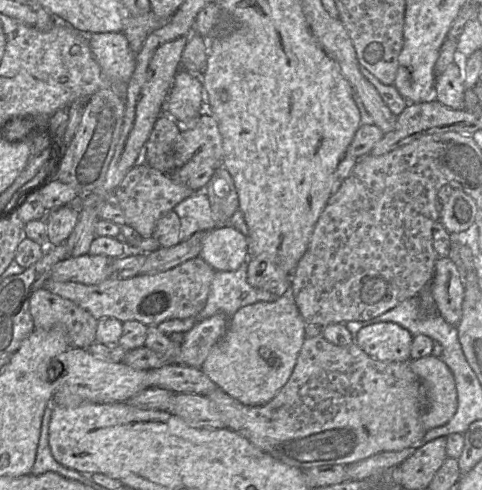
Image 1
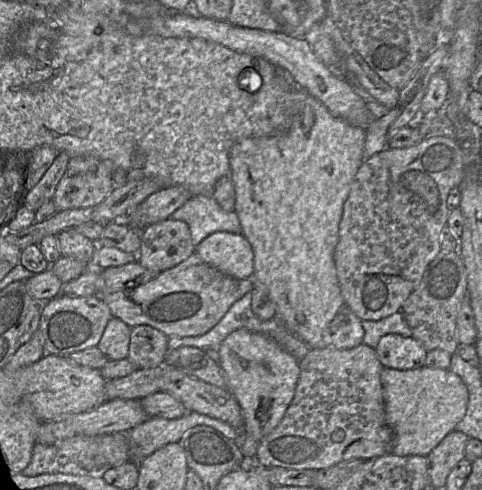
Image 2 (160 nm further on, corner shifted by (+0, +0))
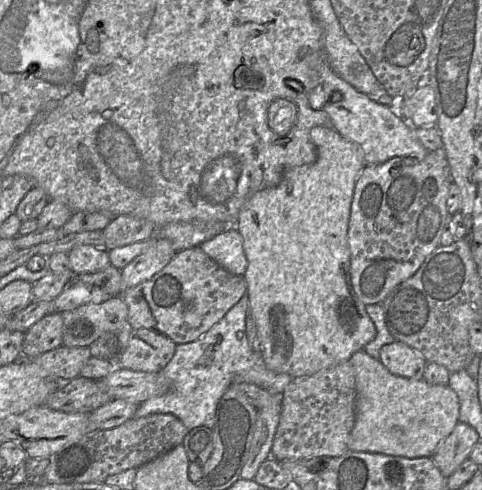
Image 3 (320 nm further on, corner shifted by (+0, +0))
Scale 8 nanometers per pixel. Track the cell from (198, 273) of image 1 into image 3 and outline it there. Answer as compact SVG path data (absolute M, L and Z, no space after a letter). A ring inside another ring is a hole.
M200 247L179 251L160 272L137 286L126 289L122 298L128 307L127 321L133 329L148 328L169 337L176 344L185 344L201 338L214 324L239 302L247 291L244 276L233 275Z

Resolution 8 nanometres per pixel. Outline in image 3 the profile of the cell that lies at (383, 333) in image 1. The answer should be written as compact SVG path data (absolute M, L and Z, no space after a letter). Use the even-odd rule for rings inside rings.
M395 341L382 346L379 359L392 374L415 380L424 379L426 360L404 342Z

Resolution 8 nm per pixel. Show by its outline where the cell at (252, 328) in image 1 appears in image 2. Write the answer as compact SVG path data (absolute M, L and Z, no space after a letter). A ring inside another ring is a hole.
M246 328L229 334L218 352L226 388L235 397L244 417L240 450L247 463L254 463L261 440L277 427L293 399L300 374L299 362L272 337Z

